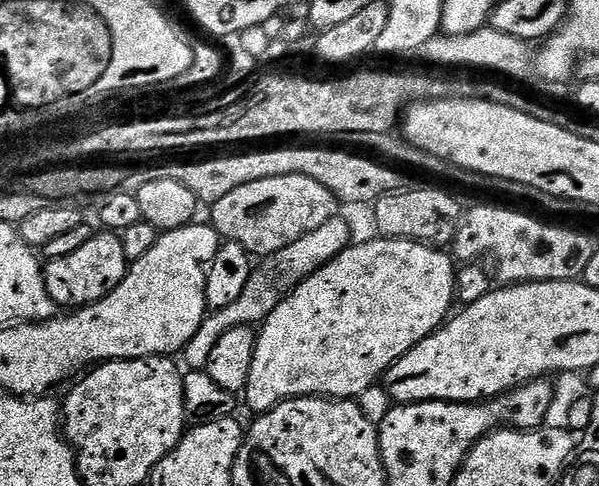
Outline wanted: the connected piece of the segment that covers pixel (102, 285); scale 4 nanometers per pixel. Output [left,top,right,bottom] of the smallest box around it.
[44,231,130,307]

